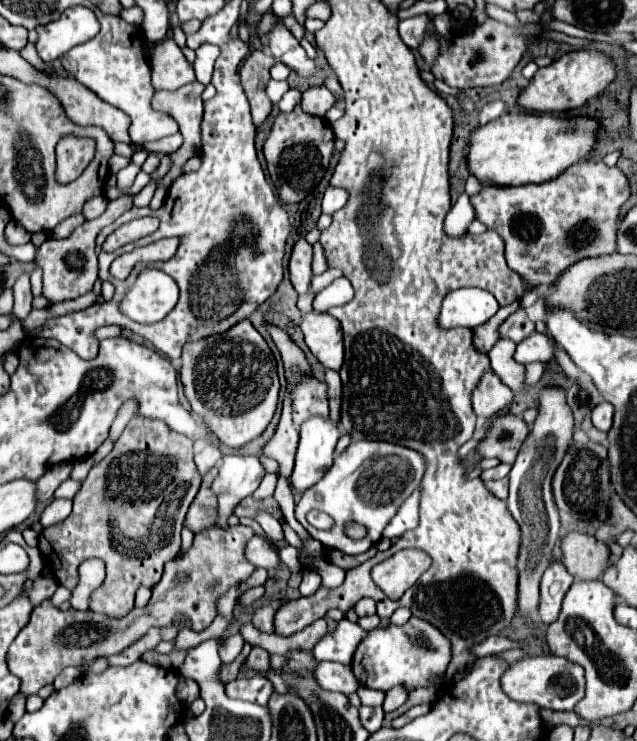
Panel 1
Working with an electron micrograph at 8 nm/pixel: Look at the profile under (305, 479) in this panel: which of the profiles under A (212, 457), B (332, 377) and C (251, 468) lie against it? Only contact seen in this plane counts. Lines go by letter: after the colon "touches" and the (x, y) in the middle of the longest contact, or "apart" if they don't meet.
A: apart
B: touches (332, 420)
C: apart

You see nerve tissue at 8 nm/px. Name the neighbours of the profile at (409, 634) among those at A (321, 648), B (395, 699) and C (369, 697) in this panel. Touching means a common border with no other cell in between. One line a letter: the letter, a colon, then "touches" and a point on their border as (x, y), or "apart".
A: touches (356, 648)
B: touches (399, 685)
C: touches (372, 688)

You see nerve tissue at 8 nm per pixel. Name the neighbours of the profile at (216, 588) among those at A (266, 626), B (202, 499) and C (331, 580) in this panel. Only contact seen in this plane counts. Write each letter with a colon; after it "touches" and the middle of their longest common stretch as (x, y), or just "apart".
A: apart
B: touches (204, 528)
C: apart

